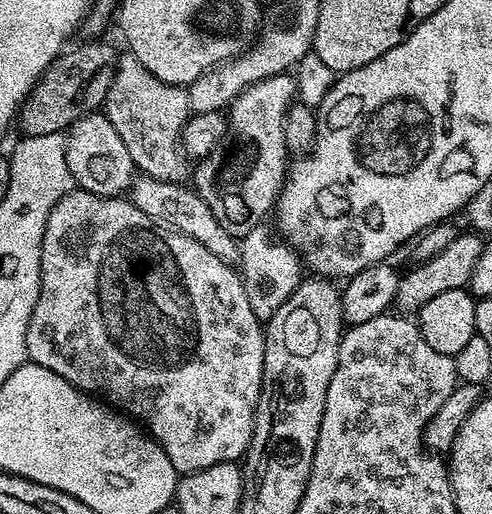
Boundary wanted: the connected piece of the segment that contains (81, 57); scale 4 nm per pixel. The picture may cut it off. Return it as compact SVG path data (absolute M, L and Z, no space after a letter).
M95 38L87 42L91 44L72 47L48 66L47 73L35 83L35 88L17 113L17 128L23 136L66 133L81 117L102 109L107 101L109 86L113 86L117 63L114 46L103 42Z

